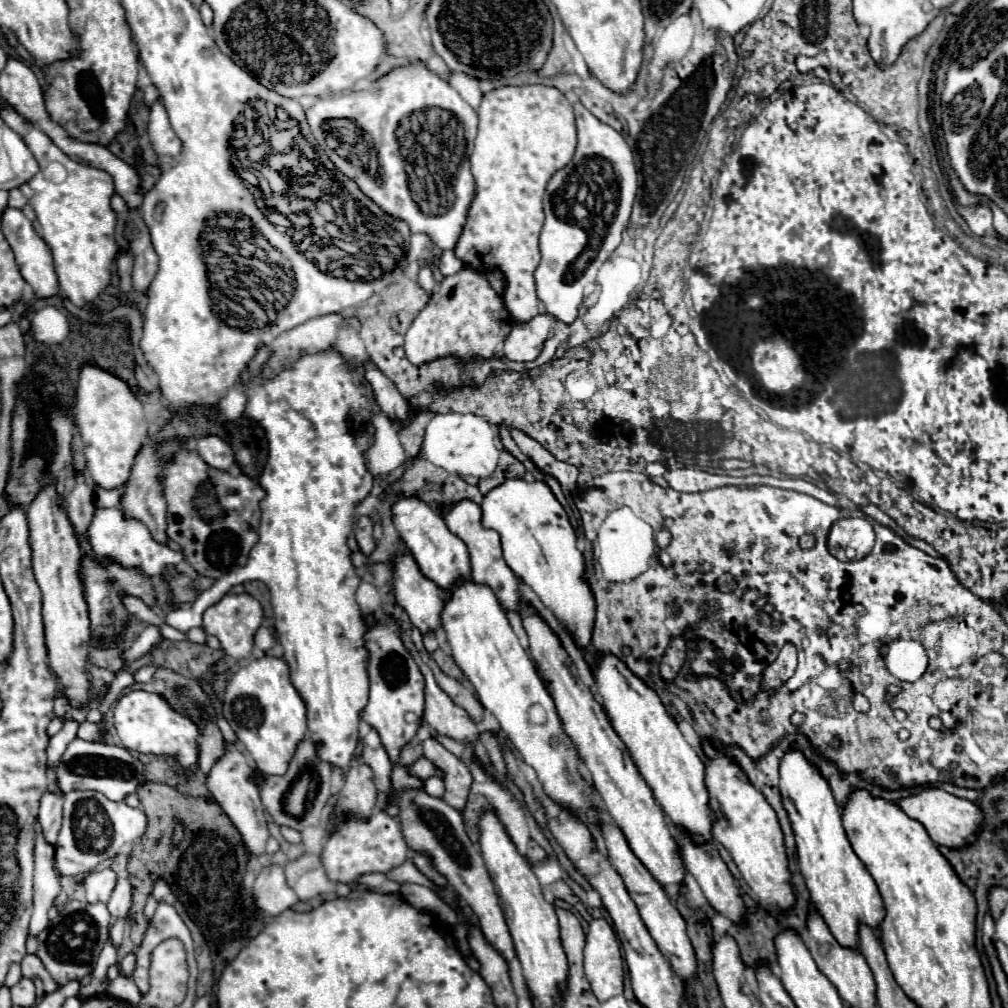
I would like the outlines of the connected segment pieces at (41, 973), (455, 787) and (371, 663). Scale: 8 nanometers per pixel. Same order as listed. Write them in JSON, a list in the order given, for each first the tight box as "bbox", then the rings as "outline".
[{"bbox":[22,954,60,994],"outline":[[[32,954],[24,956],[24,960],[22,960],[22,976],[24,976],[24,978],[40,978],[42,984],[44,984],[44,992],[46,992],[46,994],[60,988],[60,986],[50,978],[50,974],[48,974],[48,970],[44,968],[44,964],[40,962],[40,958],[38,958],[38,956],[32,956]]]},{"bbox":[422,738,474,810],"outline":[[[436,738],[424,740],[422,746],[424,746],[424,756],[446,772],[444,800],[456,810],[462,810],[462,802],[466,802],[468,788],[474,782],[470,770],[452,752],[448,752]]]},{"bbox":[362,618,424,816],"outline":[[[392,618],[390,622],[380,622],[372,630],[366,632],[366,648],[370,652],[370,658],[368,658],[370,700],[362,712],[362,720],[366,720],[380,734],[380,740],[390,756],[390,762],[392,762],[390,784],[394,792],[388,804],[384,806],[384,810],[390,816],[398,816],[400,814],[400,794],[406,790],[420,790],[424,786],[424,782],[418,776],[410,774],[410,770],[398,762],[402,746],[408,744],[416,736],[416,730],[418,730],[416,722],[414,724],[406,722],[406,712],[414,712],[416,716],[422,716],[424,712],[424,678],[418,666],[414,664],[412,656],[402,646],[398,626]]]}]

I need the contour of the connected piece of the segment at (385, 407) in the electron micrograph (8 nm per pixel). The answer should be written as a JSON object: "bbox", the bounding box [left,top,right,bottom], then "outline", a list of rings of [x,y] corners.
{"bbox":[364,362,408,422],"outline":[[[364,362],[366,368],[366,380],[370,382],[376,402],[380,410],[388,416],[390,422],[402,422],[408,418],[408,404],[402,398],[402,394],[396,390],[394,382],[390,382],[378,368],[370,366],[370,362]]]}

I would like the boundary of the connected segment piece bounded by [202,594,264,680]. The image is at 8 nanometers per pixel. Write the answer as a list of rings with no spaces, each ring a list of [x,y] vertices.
[[[226,594],[226,596],[222,596],[220,602],[216,602],[214,606],[210,606],[204,612],[204,616],[202,616],[202,628],[208,634],[214,634],[220,640],[222,650],[226,654],[226,658],[220,660],[220,662],[216,662],[214,668],[212,668],[216,672],[216,680],[224,680],[224,674],[226,674],[228,668],[232,668],[240,660],[250,658],[252,648],[254,648],[254,634],[262,626],[262,618],[264,618],[262,606],[250,594]]]

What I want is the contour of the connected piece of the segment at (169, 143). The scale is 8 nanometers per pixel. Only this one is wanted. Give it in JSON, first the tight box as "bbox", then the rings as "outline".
{"bbox":[148,100,182,158],"outline":[[[156,100],[150,106],[150,124],[148,124],[148,134],[152,138],[154,150],[158,156],[170,156],[176,158],[182,150],[182,140],[174,134],[166,108],[162,100]]]}

